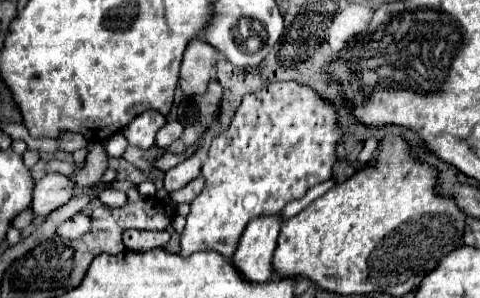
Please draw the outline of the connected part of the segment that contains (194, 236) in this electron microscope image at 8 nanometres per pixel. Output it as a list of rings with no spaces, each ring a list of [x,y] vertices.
[[[274,82],[244,96],[230,128],[214,138],[208,160],[202,166],[206,184],[190,204],[192,210],[180,236],[180,254],[190,256],[194,252],[214,250],[224,258],[232,258],[232,254],[238,250],[238,242],[248,220],[260,214],[278,214],[288,202],[302,198],[312,186],[326,182],[332,176],[332,168],[338,160],[336,146],[346,138],[336,118],[338,110],[334,102],[322,98],[314,88],[298,82]]]

